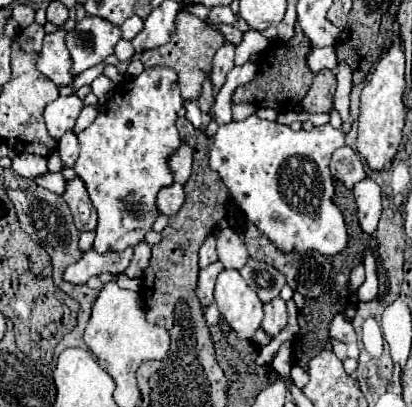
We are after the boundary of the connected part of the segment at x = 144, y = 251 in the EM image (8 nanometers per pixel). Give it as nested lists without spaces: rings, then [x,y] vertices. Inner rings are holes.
[[[145,242],[137,244],[133,260],[131,260],[129,268],[125,270],[125,274],[131,276],[131,278],[141,278],[143,272],[145,272],[145,268],[147,268],[147,264],[149,264],[149,258],[151,258],[151,246],[145,244]]]

